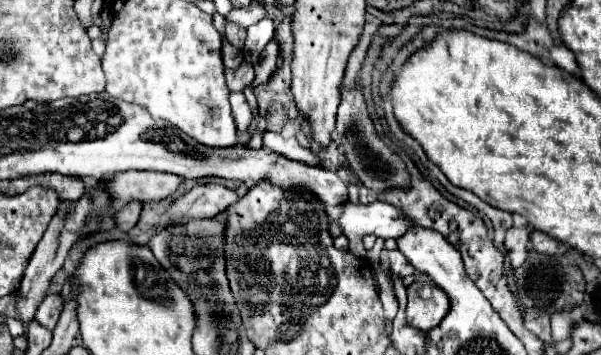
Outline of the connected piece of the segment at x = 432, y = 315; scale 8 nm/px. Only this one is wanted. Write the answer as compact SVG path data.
M416 279L408 289L408 307L406 307L406 321L414 329L430 331L436 327L444 315L448 313L448 297L436 289L432 297L424 297L424 281Z

